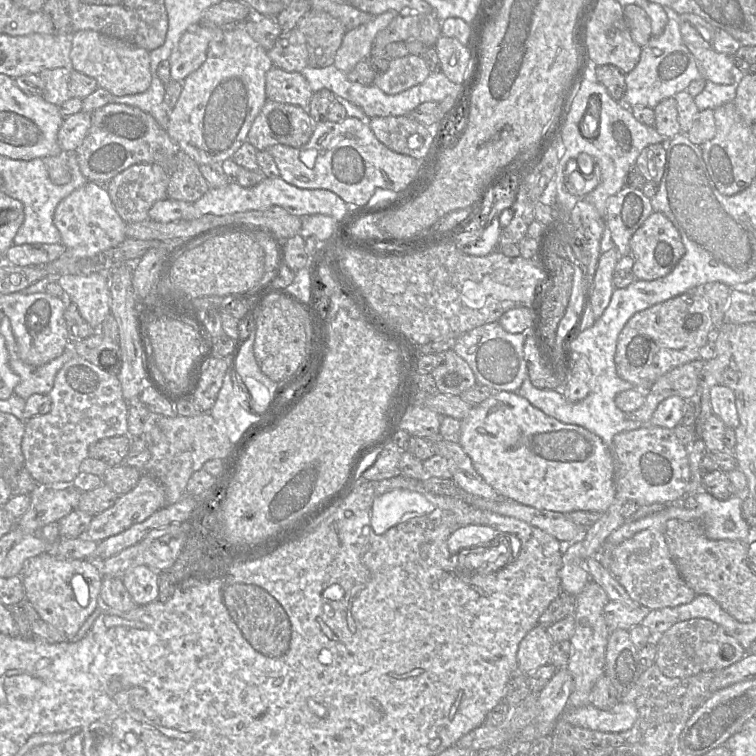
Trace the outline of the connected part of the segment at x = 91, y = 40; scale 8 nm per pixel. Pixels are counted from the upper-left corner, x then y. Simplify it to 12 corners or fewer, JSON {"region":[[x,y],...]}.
{"region":[[93,30],[69,34],[73,70],[114,96],[151,85],[150,52]]}

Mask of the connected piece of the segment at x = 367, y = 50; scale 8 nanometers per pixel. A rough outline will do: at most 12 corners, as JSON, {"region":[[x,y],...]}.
{"region":[[388,10],[347,30],[334,65],[343,73],[371,54],[377,33],[399,13]]}

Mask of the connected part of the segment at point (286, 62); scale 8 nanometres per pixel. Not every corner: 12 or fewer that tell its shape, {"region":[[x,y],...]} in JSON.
{"region":[[296,27],[282,32],[267,54],[274,67],[301,72],[306,40]]}

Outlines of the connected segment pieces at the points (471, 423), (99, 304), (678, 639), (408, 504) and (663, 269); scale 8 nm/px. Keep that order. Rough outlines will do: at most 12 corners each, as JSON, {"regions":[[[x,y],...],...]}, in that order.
{"regions":[[[496,392],[458,443],[501,496],[603,513],[613,458],[582,426]],[[105,272],[57,277],[68,303],[98,330],[111,314]],[[704,618],[662,634],[655,664],[669,678],[721,671],[746,649]],[[394,489],[376,497],[375,534],[431,513],[424,494]],[[653,211],[630,239],[636,279],[669,274],[680,233]]]}

